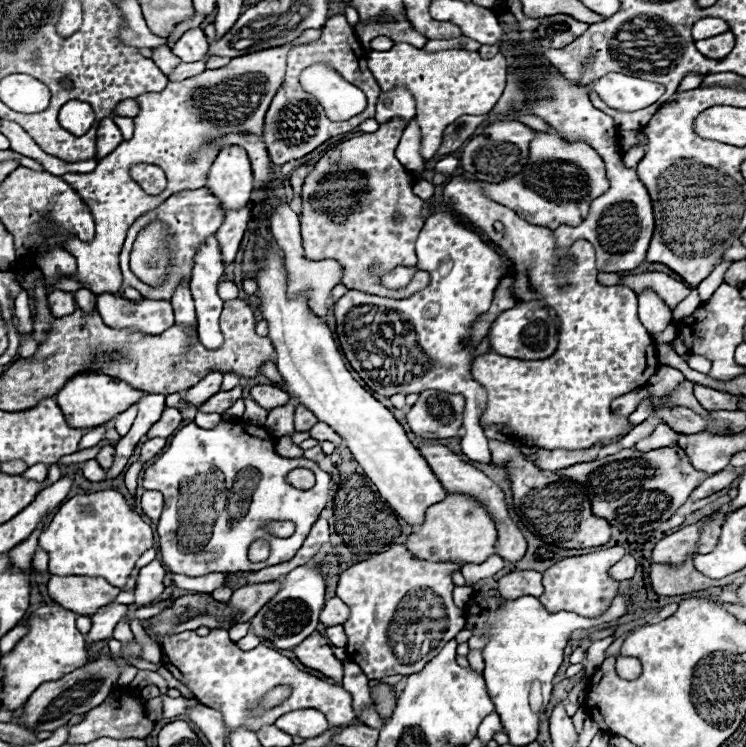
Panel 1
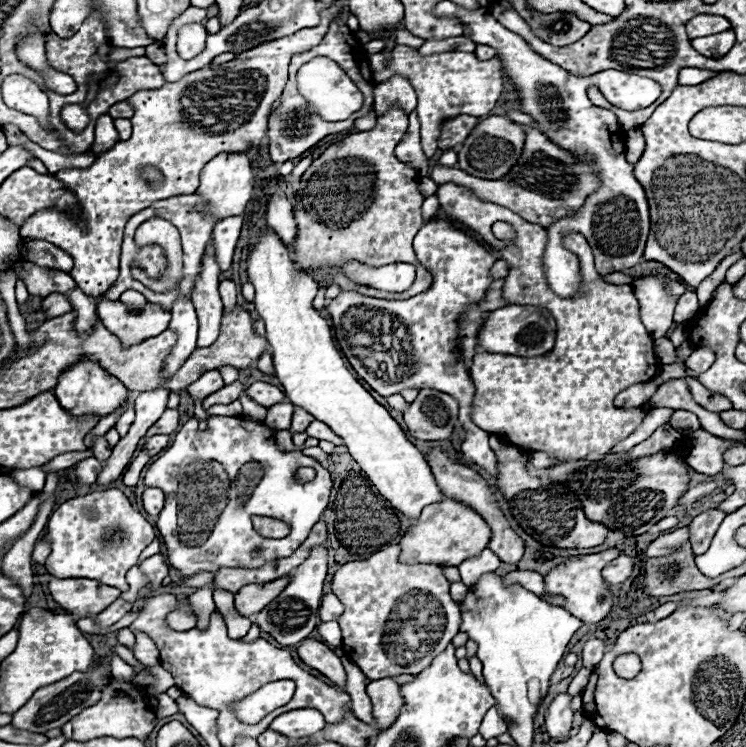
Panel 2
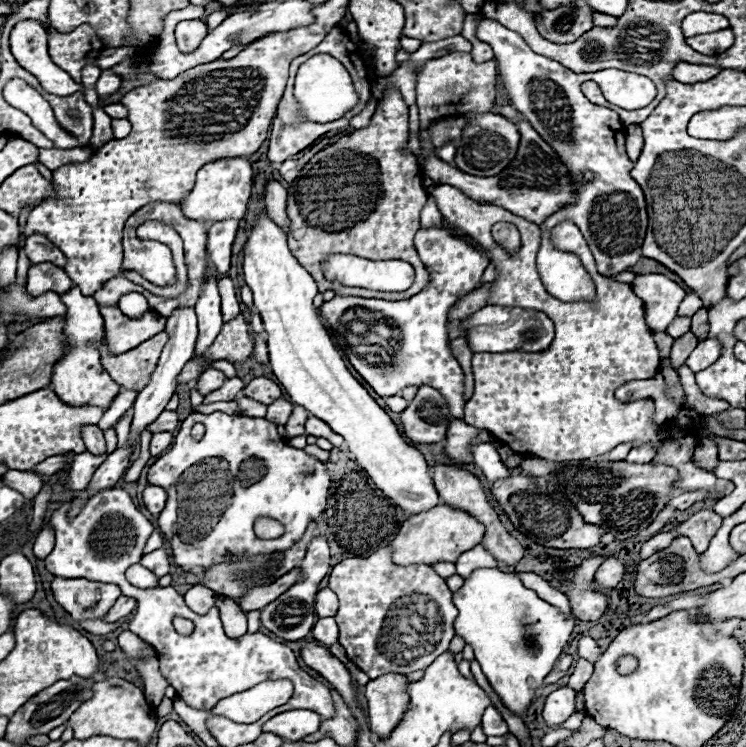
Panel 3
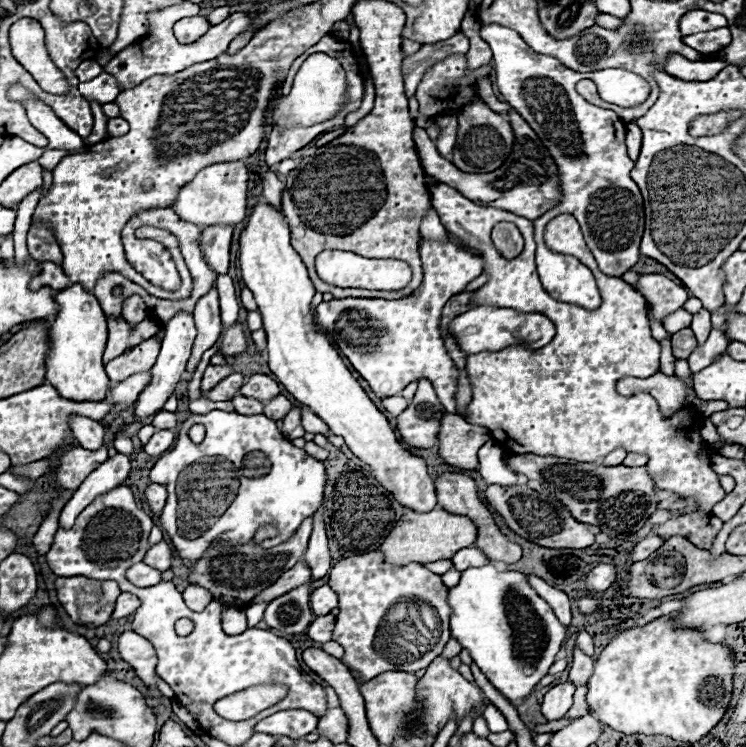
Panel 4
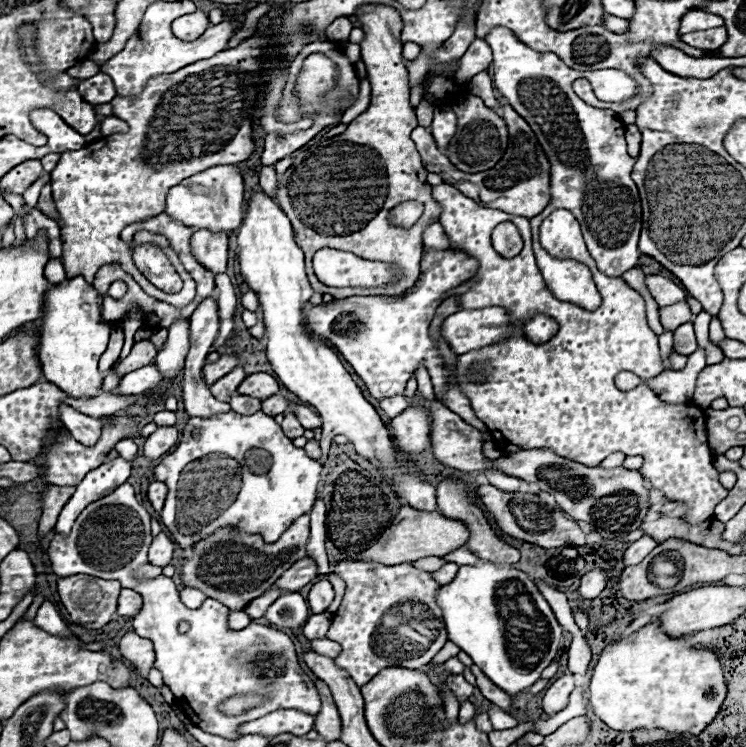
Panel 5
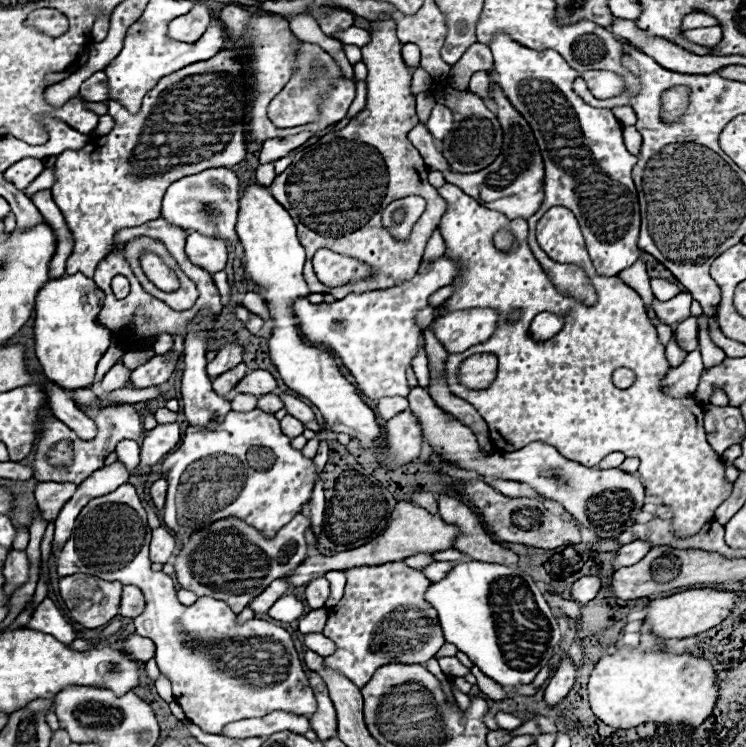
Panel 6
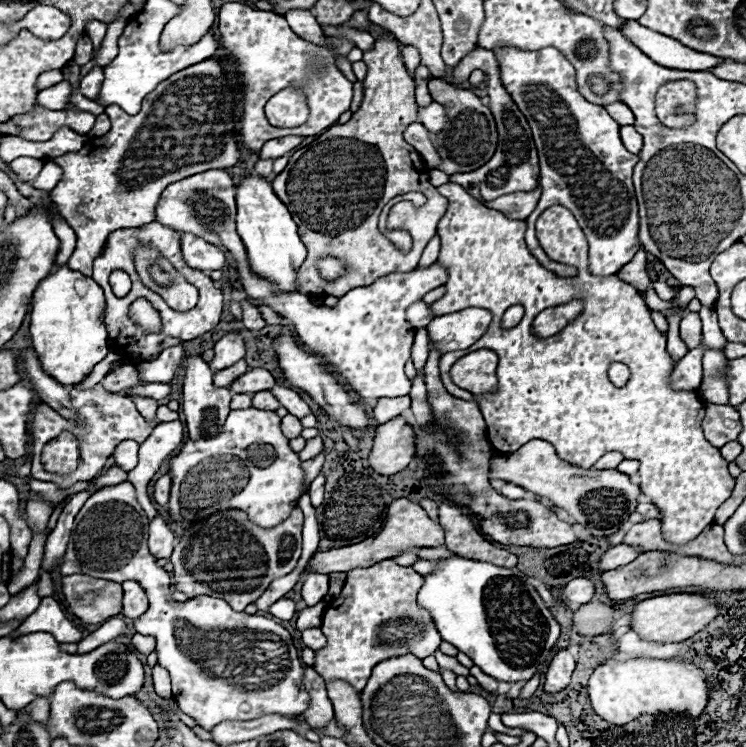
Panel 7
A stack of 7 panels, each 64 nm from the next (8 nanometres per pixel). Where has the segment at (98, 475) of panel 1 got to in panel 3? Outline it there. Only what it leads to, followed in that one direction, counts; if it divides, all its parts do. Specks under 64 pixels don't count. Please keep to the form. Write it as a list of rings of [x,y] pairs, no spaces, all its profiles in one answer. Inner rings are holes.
[[[80,452],[80,454],[74,454],[68,462],[68,478],[66,478],[66,484],[72,488],[72,490],[82,490],[88,482],[90,482],[90,476],[94,474],[94,470],[106,460],[106,456],[94,456],[90,452]]]

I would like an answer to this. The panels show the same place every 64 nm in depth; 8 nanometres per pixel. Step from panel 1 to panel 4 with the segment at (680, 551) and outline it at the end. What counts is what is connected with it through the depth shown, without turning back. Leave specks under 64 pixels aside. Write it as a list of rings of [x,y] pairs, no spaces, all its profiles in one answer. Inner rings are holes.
[[[650,534],[650,536],[642,538],[642,540],[632,548],[632,552],[630,552],[632,562],[640,562],[640,560],[644,560],[644,558],[650,556],[656,548],[660,548],[660,544],[664,544],[664,538],[660,538],[660,536]]]

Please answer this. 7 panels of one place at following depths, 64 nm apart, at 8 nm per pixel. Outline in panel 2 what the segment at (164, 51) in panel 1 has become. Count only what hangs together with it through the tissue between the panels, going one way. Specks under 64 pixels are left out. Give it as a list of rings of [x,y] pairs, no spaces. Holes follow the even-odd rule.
[[[154,42],[150,46],[146,46],[146,56],[154,62],[154,64],[164,64],[166,62],[166,56],[164,56],[164,46],[162,42]]]

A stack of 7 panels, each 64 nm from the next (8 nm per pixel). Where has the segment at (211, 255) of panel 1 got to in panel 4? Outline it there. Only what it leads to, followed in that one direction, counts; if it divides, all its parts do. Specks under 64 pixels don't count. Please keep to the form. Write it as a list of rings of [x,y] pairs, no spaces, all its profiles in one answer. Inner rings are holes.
[[[212,288],[206,296],[202,296],[192,312],[194,316],[194,324],[196,324],[196,340],[192,346],[192,354],[190,360],[186,364],[186,372],[192,376],[196,366],[200,364],[202,354],[218,340],[220,332],[222,332],[222,324],[220,324],[220,308],[218,308],[218,292],[216,288]]]

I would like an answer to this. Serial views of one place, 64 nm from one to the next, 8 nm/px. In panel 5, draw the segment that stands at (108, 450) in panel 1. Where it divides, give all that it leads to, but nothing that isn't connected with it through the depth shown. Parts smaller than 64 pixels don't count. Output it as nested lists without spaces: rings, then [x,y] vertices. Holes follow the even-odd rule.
[[[60,404],[58,406],[58,414],[60,414],[60,422],[64,424],[64,428],[84,446],[92,446],[96,444],[96,440],[100,438],[102,426],[100,420],[92,418],[92,416],[84,416],[82,412],[76,412],[72,406],[68,404]]]

